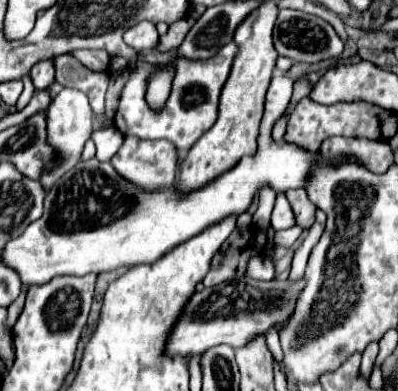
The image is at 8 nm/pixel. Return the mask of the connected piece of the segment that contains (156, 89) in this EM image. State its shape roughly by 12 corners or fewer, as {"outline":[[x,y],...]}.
{"outline":[[173,71],[149,79],[147,103],[163,107],[169,97]]}

